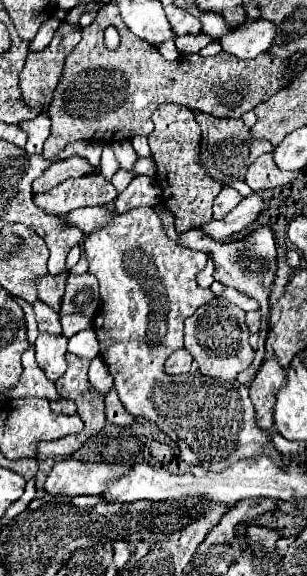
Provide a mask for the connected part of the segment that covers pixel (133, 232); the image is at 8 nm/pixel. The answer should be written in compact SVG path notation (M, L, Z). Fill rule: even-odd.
M134 208L126 214L118 214L108 226L86 236L84 254L90 266L88 272L100 282L102 302L98 314L94 316L94 332L100 342L100 358L114 376L114 384L124 408L136 418L154 422L162 432L174 438L180 450L180 458L188 464L220 472L232 466L232 462L266 454L286 468L288 462L274 448L272 434L256 426L256 410L248 396L248 386L240 384L238 380L220 382L204 378L200 372L188 372L182 376L164 374L166 358L184 346L184 320L192 316L194 310L216 298L210 288L202 288L196 282L196 276L200 270L204 270L208 256L204 252L194 252L172 242L164 234L162 224L152 208Z

